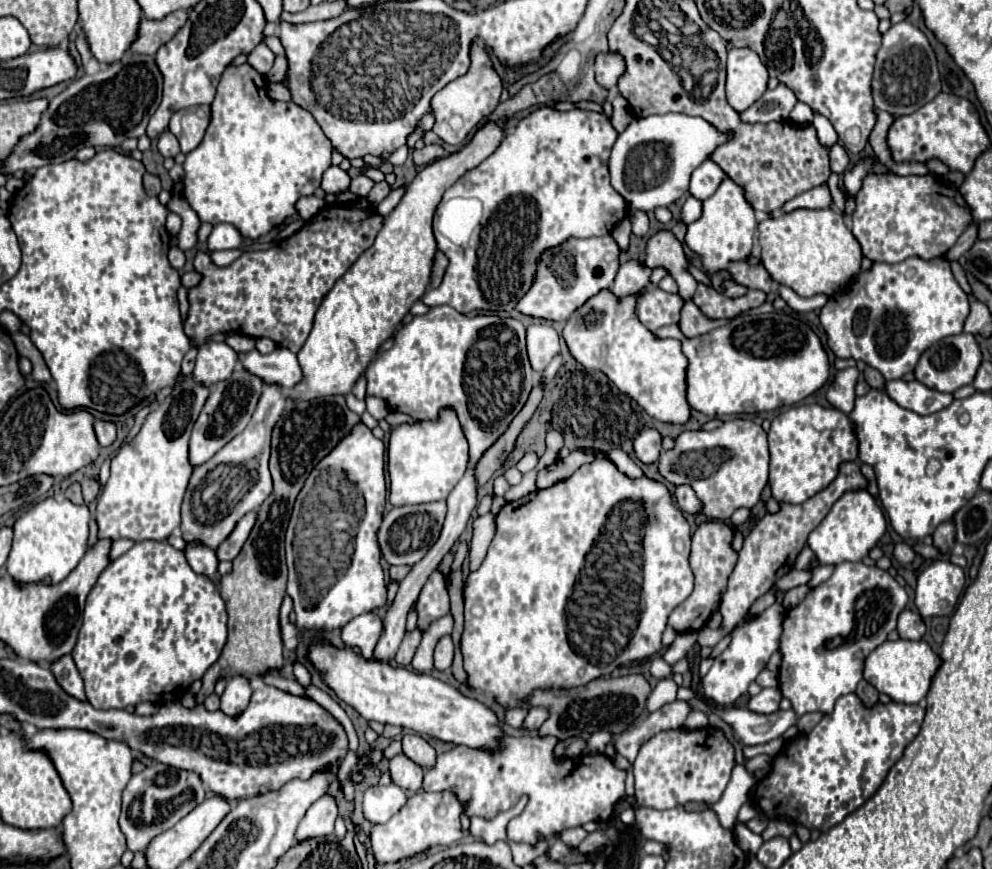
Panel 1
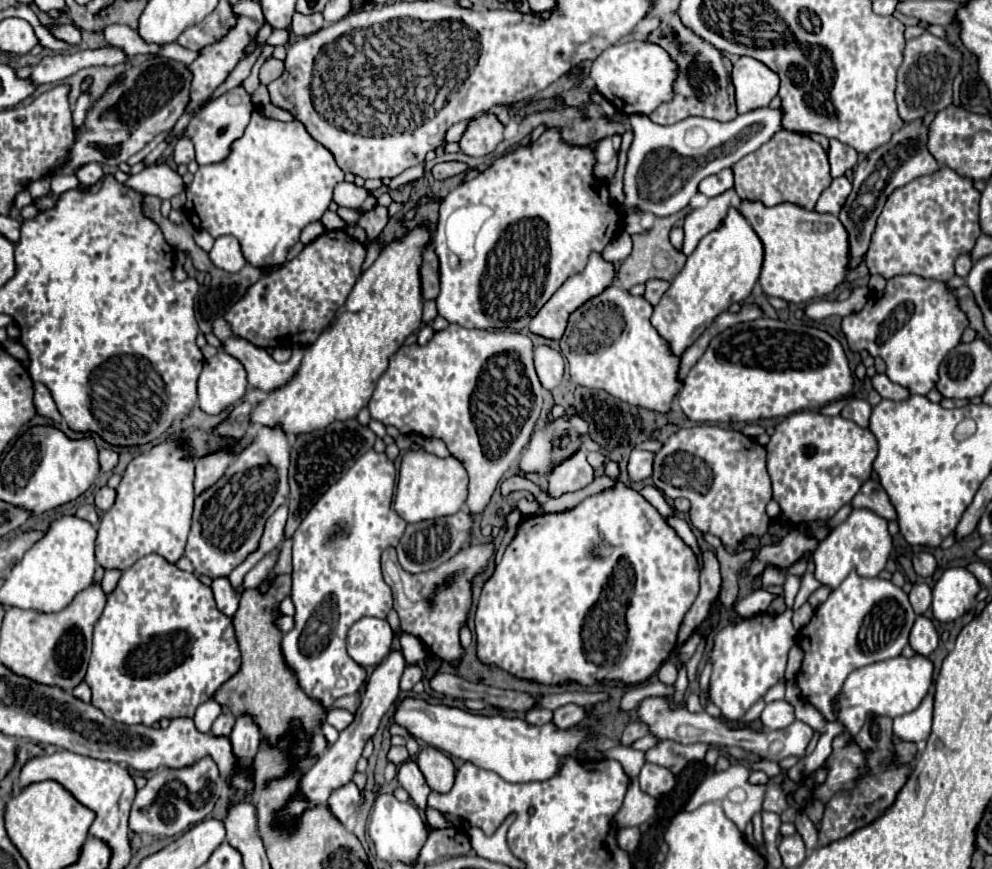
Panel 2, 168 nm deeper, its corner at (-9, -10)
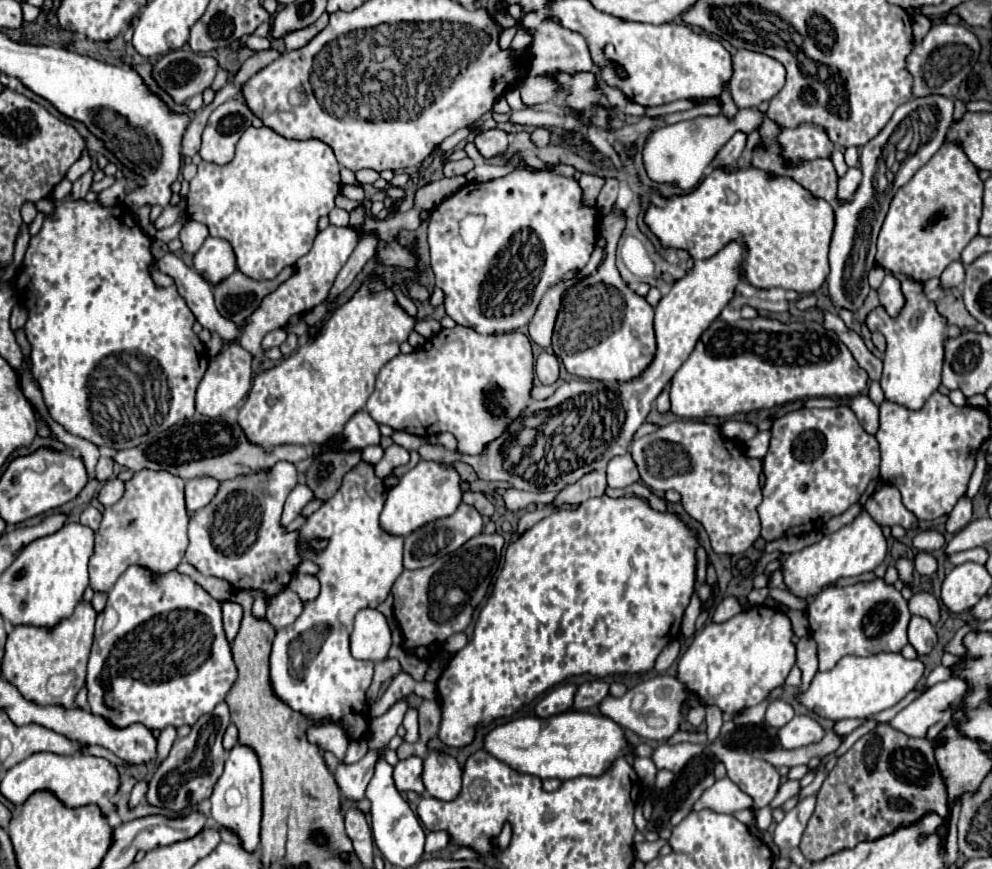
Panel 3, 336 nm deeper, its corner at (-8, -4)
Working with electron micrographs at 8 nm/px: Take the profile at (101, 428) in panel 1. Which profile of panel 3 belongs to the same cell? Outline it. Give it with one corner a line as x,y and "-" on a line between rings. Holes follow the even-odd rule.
99,457
99,463
97,463
97,479
101,483
107,481
113,475
113,465
115,463
111,463
111,457

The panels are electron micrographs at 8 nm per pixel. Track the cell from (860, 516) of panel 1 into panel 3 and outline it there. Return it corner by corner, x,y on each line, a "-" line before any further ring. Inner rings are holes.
861,511
849,525
843,525
839,531
825,535
819,543
809,545
797,553
791,553
783,565
783,579
789,591
801,599
811,601
823,587
835,583
839,577
857,577
861,573
873,571
883,563
887,555
887,539
881,527

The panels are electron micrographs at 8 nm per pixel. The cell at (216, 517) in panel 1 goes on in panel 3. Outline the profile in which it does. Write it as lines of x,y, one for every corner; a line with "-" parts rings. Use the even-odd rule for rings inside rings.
287,461
275,463
271,471
255,471
223,481
215,499
191,515
185,559
203,575
229,581
235,591
249,587
261,589
267,595
281,591
301,563
297,533
287,533
279,525
283,503
295,485
297,469

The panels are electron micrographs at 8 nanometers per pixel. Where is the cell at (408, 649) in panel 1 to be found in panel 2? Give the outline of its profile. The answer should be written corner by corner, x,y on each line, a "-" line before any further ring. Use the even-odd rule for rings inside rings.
410,665
410,667
406,667
406,669
404,669
404,673
402,673
400,689
402,689
402,691
410,691
410,689
420,681
420,679
422,679
422,671
420,671
418,667

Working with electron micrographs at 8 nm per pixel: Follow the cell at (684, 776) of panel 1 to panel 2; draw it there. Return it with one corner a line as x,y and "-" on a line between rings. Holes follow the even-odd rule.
646,763
640,771
640,789
654,799
670,793
674,785
676,785
676,777
672,777
668,769
660,769
660,765

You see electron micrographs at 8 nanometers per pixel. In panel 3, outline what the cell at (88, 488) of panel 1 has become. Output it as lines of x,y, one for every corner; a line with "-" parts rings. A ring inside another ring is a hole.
117,477
107,479
107,483
101,487
101,491
97,495
97,499
103,507
109,507
109,505
117,503
121,497
123,497
123,481
117,479

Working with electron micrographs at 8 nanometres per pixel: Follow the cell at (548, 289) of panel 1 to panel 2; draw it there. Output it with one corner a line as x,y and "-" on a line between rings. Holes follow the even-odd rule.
592,253
592,257
588,259
588,265
584,267
582,273
576,273
576,277
570,277
552,297
550,301
538,311
538,315
530,321
530,331
534,335
540,335
540,337
546,337
546,339
552,339
552,341
558,341
566,329
566,323
568,323
568,317
574,309
578,309
584,301
588,301
588,297
596,297
596,293
602,293
608,285
612,285
614,281
614,265
604,261
600,253

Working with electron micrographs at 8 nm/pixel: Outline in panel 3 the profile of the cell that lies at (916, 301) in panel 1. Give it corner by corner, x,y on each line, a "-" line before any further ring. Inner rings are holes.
903,279
901,291
905,297
905,305
897,317
887,315
885,307
879,305
865,317
865,325
869,327
869,331
883,333
887,341
881,379
885,399
901,403
907,409
921,409
929,395
941,385
941,363
947,323
943,323
943,315
935,311
935,303
927,299
923,283
915,283
915,279

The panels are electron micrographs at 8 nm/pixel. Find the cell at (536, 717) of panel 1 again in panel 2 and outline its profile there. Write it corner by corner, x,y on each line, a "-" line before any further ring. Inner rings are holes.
570,703
570,705
564,705
564,707
556,709
552,721
554,721
556,725
560,725
560,729
568,729
568,727
572,727
572,725
578,725
578,723
584,721
584,719
586,719
586,707

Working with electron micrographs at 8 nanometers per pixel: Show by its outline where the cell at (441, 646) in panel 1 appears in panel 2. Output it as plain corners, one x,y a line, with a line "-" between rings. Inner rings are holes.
494,541
468,545
444,565
428,573
412,575
400,567
396,551
386,549
382,555
382,571
384,581
392,587
394,593
394,609
400,617
402,631
418,637
424,645
428,643
428,649
434,655
456,665
458,659
464,655
464,649
460,647
460,629
468,623
468,613
472,607
472,581
486,569
492,555

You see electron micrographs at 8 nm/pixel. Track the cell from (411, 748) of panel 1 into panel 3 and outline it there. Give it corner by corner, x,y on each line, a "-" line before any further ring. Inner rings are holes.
429,751
423,759
423,783
431,797
451,801
461,791
461,767
451,755

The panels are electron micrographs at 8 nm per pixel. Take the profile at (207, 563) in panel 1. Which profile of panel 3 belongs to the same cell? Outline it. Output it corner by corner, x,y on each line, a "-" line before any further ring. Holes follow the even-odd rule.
223,601
221,609
223,609
223,627
227,633
227,639
233,641
243,617
243,609
239,603
233,603
233,601

